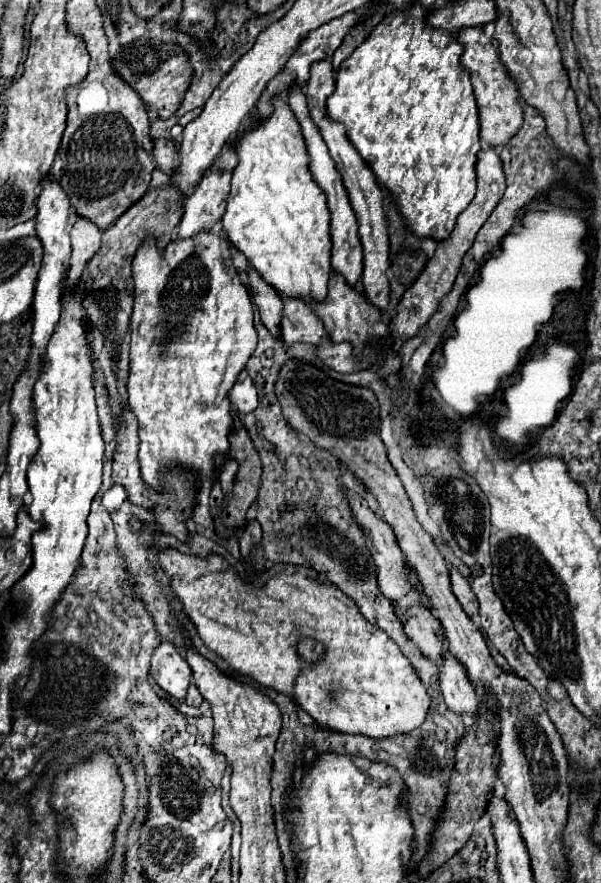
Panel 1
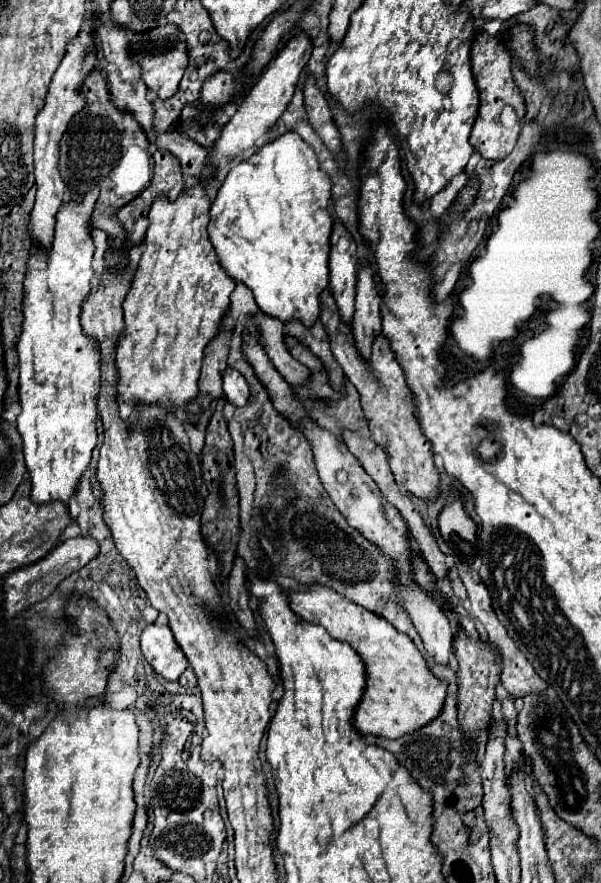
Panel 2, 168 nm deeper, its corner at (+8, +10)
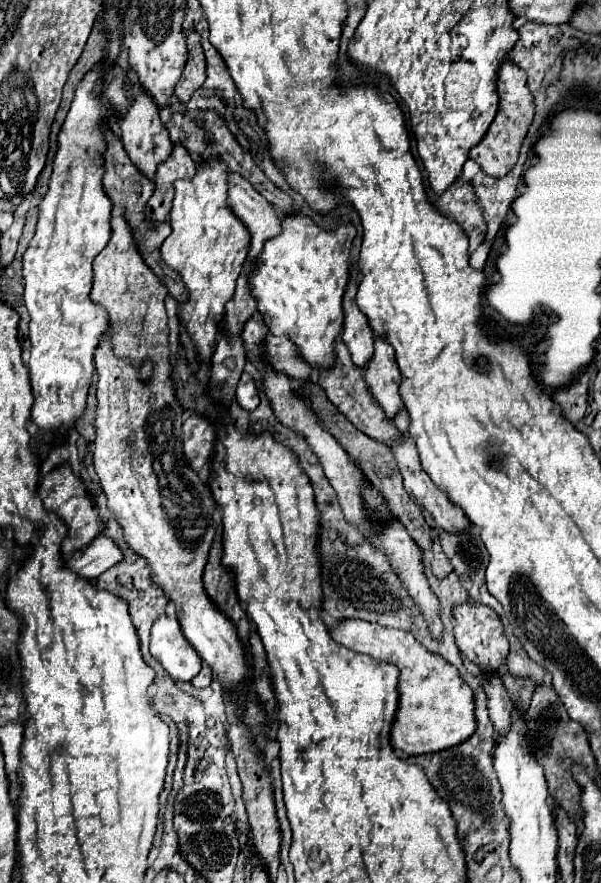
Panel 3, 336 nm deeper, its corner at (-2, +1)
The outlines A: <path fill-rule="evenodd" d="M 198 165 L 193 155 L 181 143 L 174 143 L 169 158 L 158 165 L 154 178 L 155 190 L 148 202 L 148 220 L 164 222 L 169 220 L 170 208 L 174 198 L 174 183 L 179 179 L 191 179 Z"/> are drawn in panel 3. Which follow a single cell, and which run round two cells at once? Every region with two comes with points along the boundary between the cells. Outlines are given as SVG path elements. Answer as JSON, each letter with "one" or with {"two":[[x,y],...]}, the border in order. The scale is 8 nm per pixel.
{"A":"one"}

